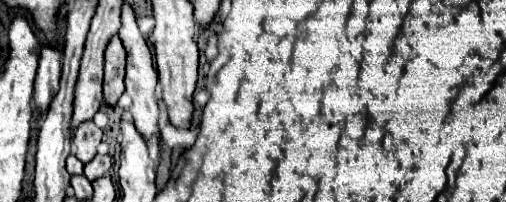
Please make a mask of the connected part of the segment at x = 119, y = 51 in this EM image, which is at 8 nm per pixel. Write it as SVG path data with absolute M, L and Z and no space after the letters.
M114 35L106 47L104 63L104 103L114 107L124 93L124 69L126 69L126 51L118 35Z

